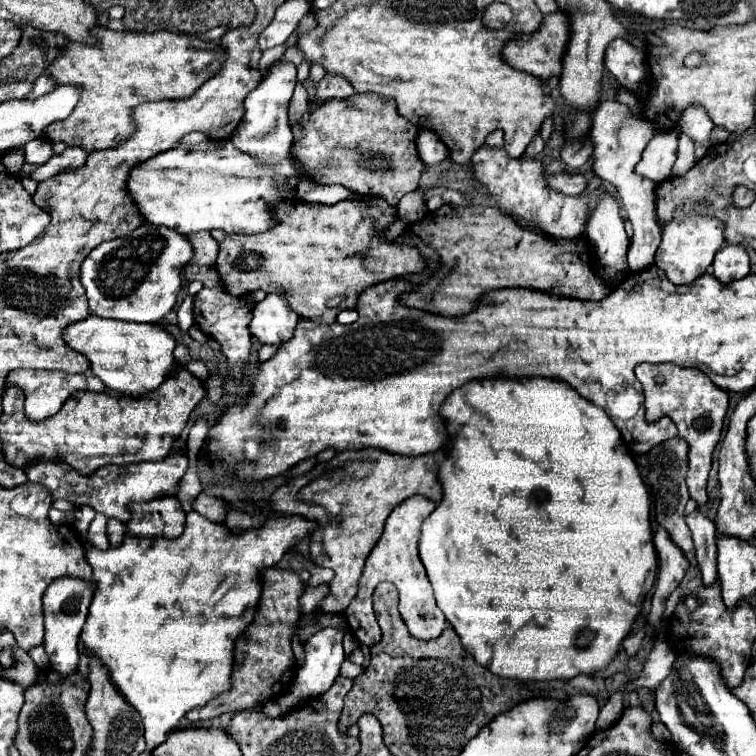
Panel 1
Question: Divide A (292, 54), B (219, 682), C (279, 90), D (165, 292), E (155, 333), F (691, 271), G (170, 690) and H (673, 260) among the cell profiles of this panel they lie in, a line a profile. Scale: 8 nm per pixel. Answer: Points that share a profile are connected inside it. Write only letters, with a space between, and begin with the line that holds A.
A
B G
C
D
E
F H

